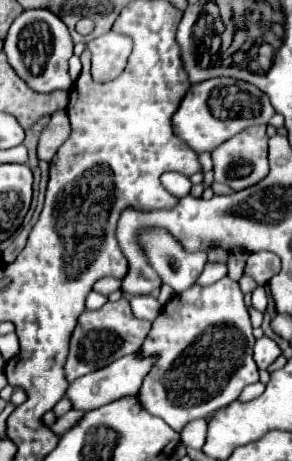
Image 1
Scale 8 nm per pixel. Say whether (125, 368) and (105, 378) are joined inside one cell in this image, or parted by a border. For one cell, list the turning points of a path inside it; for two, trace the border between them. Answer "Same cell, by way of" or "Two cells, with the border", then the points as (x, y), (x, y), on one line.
Same cell, by way of (113, 371)

